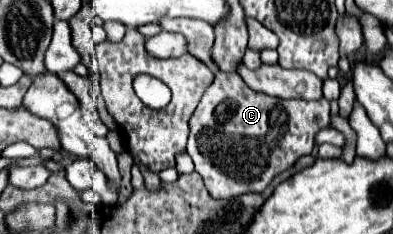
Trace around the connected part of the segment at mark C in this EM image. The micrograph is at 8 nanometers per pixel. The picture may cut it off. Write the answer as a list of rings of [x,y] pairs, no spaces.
[[[221,73],[215,75],[213,85],[205,91],[201,103],[197,105],[191,121],[191,133],[187,141],[187,153],[195,163],[195,171],[203,177],[207,191],[217,199],[229,199],[243,193],[261,193],[265,191],[273,177],[293,167],[293,163],[313,149],[313,137],[319,129],[329,127],[329,101],[283,101],[269,95],[251,91],[239,75]]]

